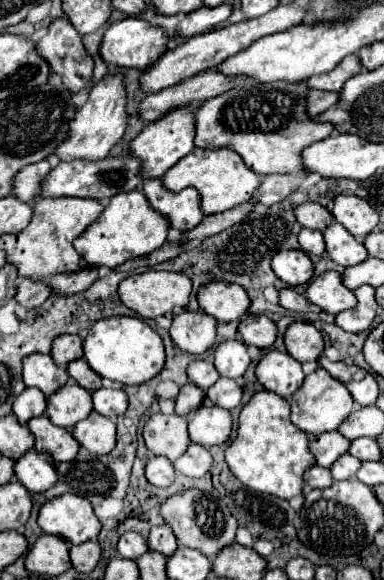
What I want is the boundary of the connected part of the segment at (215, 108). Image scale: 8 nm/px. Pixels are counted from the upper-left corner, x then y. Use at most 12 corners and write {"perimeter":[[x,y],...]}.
{"perimeter":[[306,84],[234,86],[194,110],[198,148],[260,174],[300,170],[332,124]]}

